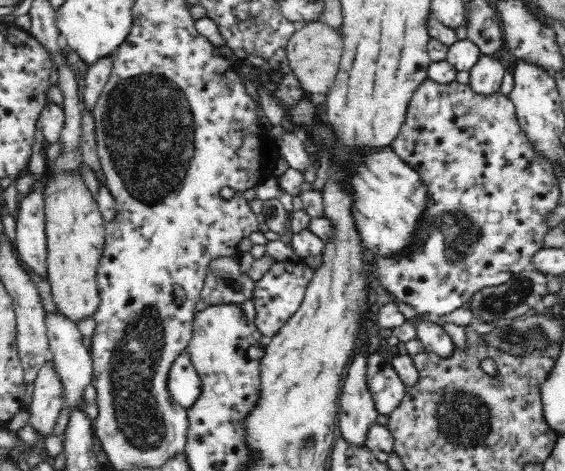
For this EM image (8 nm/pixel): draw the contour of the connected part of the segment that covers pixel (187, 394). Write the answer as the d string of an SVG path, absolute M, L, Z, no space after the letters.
M182 348L168 370L167 386L170 398L185 409L196 402L200 394L200 377L187 348Z

